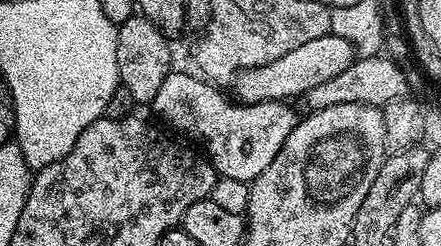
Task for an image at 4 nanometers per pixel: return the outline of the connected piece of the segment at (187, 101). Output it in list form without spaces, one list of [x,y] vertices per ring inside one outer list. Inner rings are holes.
[[[170,72],[159,84],[151,109],[166,122],[166,127],[174,126],[179,133],[202,142],[209,163],[220,177],[252,183],[275,160],[279,148],[297,127],[299,114],[289,107],[292,105],[288,101],[256,102],[250,106],[236,100],[228,102],[214,83],[193,74]]]

